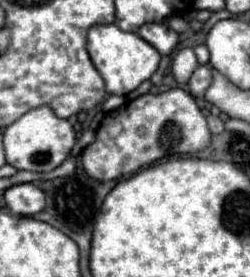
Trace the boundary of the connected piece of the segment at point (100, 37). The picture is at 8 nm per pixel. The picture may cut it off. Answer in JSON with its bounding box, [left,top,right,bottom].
[87,24,161,96]

